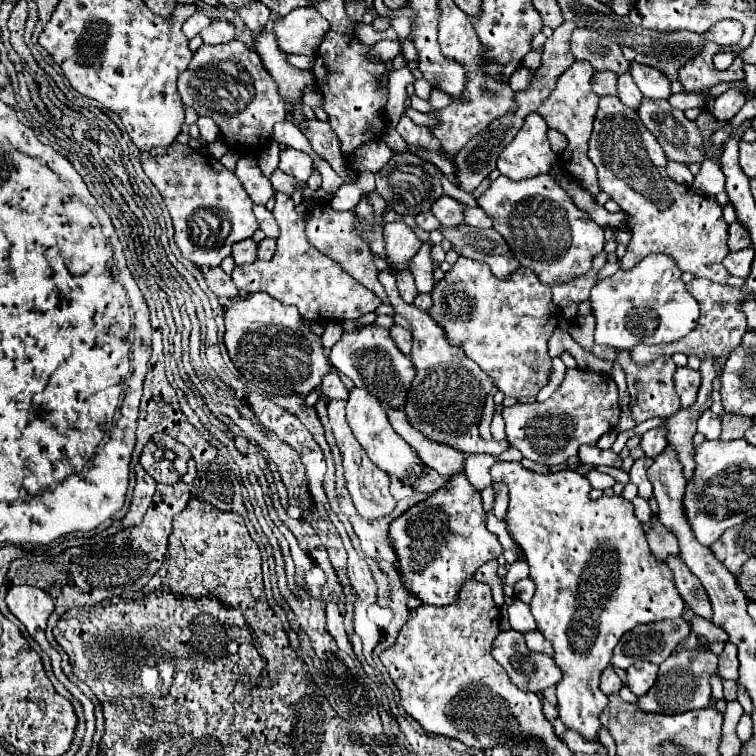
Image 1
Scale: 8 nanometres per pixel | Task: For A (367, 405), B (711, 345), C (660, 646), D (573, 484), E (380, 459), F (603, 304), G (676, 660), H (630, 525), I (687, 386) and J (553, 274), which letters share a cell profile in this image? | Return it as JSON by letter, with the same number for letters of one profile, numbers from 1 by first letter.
{"A":1,"B":2,"C":3,"D":4,"E":1,"F":5,"G":6,"H":4,"I":7,"J":8}

